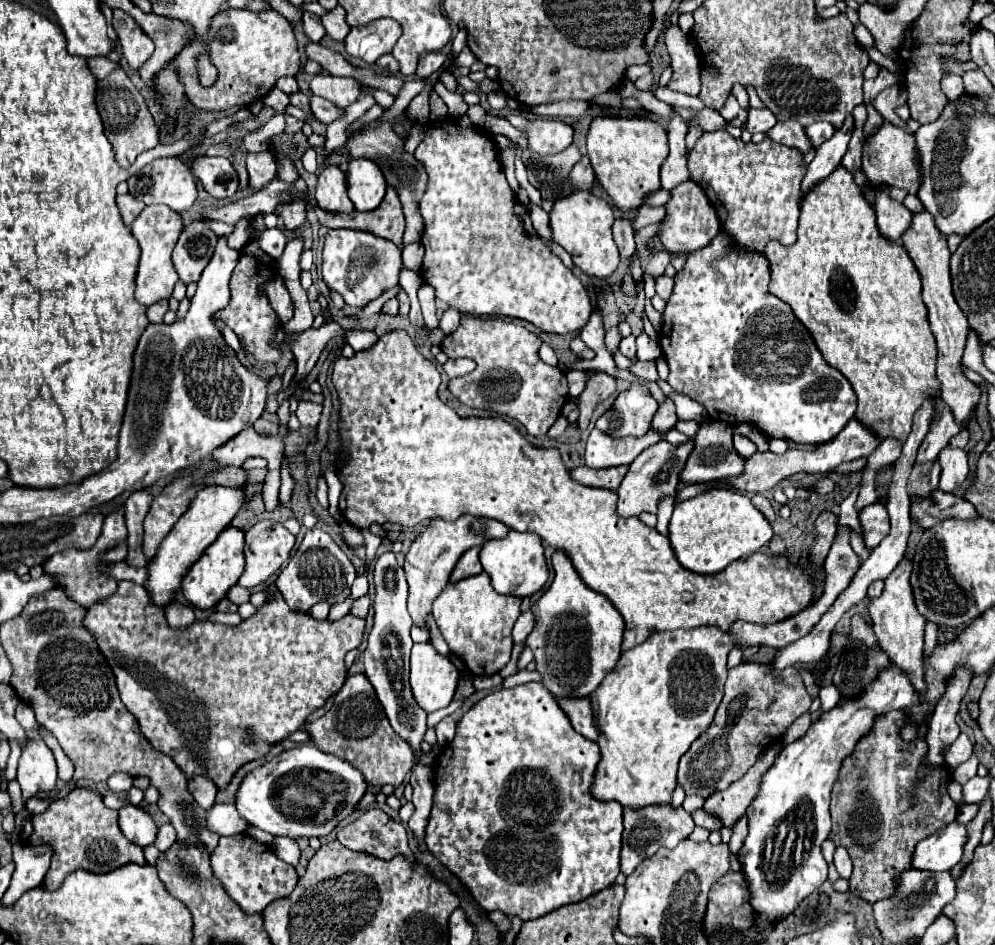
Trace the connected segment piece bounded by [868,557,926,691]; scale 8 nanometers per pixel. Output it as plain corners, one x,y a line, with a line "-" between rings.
904,557
898,567
888,575
888,579
884,581
884,591
878,599
872,599
868,605
868,615
872,619
872,627
874,633
878,637
880,647
888,653
888,657
900,665
908,677
912,679
912,685
916,689
924,689
924,625
926,619
916,611
914,605
914,595
912,595
912,587
910,587
910,573
912,573
912,561
908,557

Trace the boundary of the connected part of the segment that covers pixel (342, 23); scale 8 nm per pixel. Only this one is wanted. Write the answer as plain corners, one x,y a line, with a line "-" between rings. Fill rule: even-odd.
340,5
322,17
322,25
326,27
326,35
330,35
336,41
342,41
350,31
350,27
346,25
346,11

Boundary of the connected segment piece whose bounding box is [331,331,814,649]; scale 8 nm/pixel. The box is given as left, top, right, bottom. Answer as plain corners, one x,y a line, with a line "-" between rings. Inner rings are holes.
406,331
384,333
372,349
354,353
354,357
339,356
331,379
342,403
340,433
344,447
340,453
350,455
350,461
338,471
344,485
340,511
358,529
370,523
402,523
412,527
422,519
436,517
456,521
468,513
496,519
514,531
532,531
554,551
564,551
580,579
612,601
626,621
622,649
642,643
650,629
674,631
716,625
728,631
730,623
738,619
760,625
778,623
806,609
812,601
814,585
810,577
796,565
790,565
784,555
754,553
744,561
730,563
716,575
696,575
684,569
666,535
644,525
638,517
618,517
616,491
576,483
558,449
534,447
514,425
500,417
458,417
456,411
438,399
440,371
436,363
416,349

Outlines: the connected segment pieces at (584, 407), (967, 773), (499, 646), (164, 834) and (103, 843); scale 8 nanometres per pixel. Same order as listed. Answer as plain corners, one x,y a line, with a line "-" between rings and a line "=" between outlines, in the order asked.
586,371
586,387
582,391
582,395
578,397
580,401
580,419
578,419
578,427
584,431
590,423
590,417
596,409
598,403
602,403
604,399
608,399
612,393
616,393
616,379
604,371
=
973,754
968,761
959,765
955,769
952,775
953,780
957,781
961,785
964,785
971,778
977,775
978,765
979,765
978,759
976,755
=
482,573
462,579
460,583
448,583
434,599
432,615
450,651
462,659
472,675
490,677
500,673
510,661
510,651
514,645
512,627
520,615
520,603
520,597
496,593
488,575
=
164,823
158,827
158,833
156,833
156,847
164,853
172,843
176,841
176,833
174,833
174,827
170,823
=
72,789
66,797
52,801
44,813
32,815
30,821
34,825
34,833
30,835
28,843
30,845
50,843
54,847
52,865
42,883
48,889
60,887
64,877
76,869
106,873
106,871
112,871
126,863
138,863
138,865
146,863
142,847
124,839
124,833
116,825
116,811
108,809
102,803
102,797
94,795
90,791

